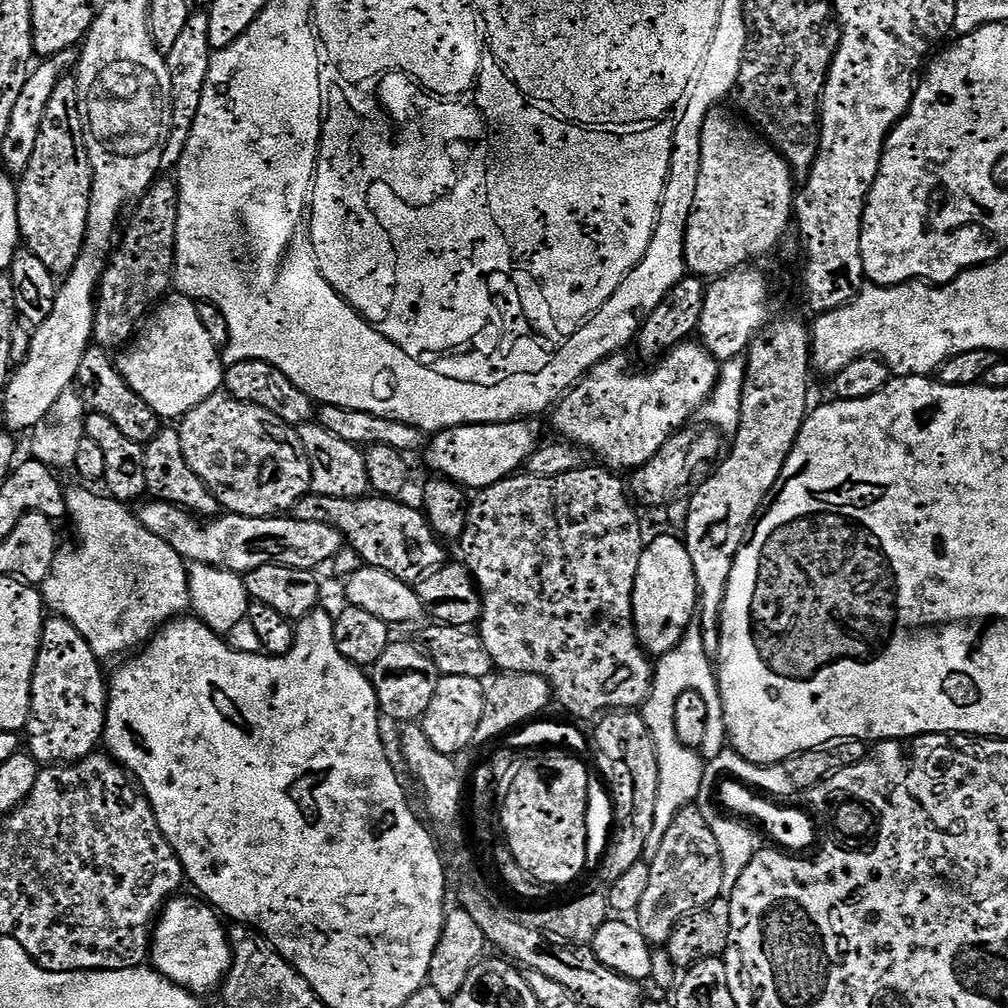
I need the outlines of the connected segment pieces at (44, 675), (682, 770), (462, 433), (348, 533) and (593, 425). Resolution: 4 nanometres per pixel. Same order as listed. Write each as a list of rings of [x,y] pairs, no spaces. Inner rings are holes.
[[[59,614],[45,619],[44,634],[41,640],[41,654],[37,660],[36,674],[32,679],[32,748],[30,755],[40,766],[75,766],[88,759],[101,747],[104,739],[104,726],[108,723],[109,685],[106,672],[100,669],[101,657],[94,654],[90,642],[73,624]]]
[[[693,626],[688,633],[680,640],[680,644],[673,652],[667,656],[659,657],[654,668],[654,685],[652,695],[649,697],[646,708],[654,715],[649,715],[647,719],[647,729],[650,730],[651,737],[654,738],[656,753],[658,754],[659,784],[656,811],[654,813],[654,825],[648,840],[660,840],[656,844],[656,856],[659,855],[664,835],[677,814],[687,807],[693,805],[699,796],[704,778],[705,761],[701,760],[700,754],[688,747],[684,747],[676,732],[676,712],[677,702],[686,694],[693,691],[706,702],[706,745],[720,746],[728,740],[728,730],[724,726],[724,711],[722,710],[722,698],[720,697],[720,681],[717,669],[714,667],[713,657],[706,650],[704,645],[704,628]],[[666,760],[666,766],[664,766]],[[664,768],[666,768],[666,796],[676,796],[676,798],[664,798]]]
[[[525,418],[505,424],[466,424],[442,431],[433,435],[427,445],[428,464],[436,471],[433,473],[437,477],[452,481],[465,490],[495,489],[535,454],[536,443],[540,440],[540,428],[532,423],[536,422]]]
[[[309,494],[296,505],[294,516],[298,520],[317,520],[336,528],[344,535],[347,547],[353,548],[369,569],[377,568],[392,576],[393,581],[401,580],[417,586],[438,574],[446,565],[446,548],[425,513],[419,507],[400,504],[404,502],[396,498],[372,499],[339,500]]]
[[[699,342],[679,343],[671,349],[670,354],[660,360],[661,364],[653,372],[627,372],[622,365],[615,364],[613,360],[608,358],[599,363],[555,405],[551,413],[552,424],[565,436],[563,439],[569,445],[587,450],[592,456],[594,454],[598,459],[605,460],[600,462],[607,465],[609,469],[635,470],[653,460],[675,437],[672,435],[679,428],[686,427],[688,419],[704,408],[721,379],[721,365]]]

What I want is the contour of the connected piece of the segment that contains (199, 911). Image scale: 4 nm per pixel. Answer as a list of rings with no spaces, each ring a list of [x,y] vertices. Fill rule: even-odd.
[[[173,899],[165,905],[154,926],[150,960],[155,971],[167,980],[185,988],[194,996],[204,998],[207,997],[207,992],[212,992],[219,984],[221,987],[225,983],[227,974],[232,969],[230,932],[227,927],[224,929],[225,921],[215,908],[199,899],[180,899]]]

